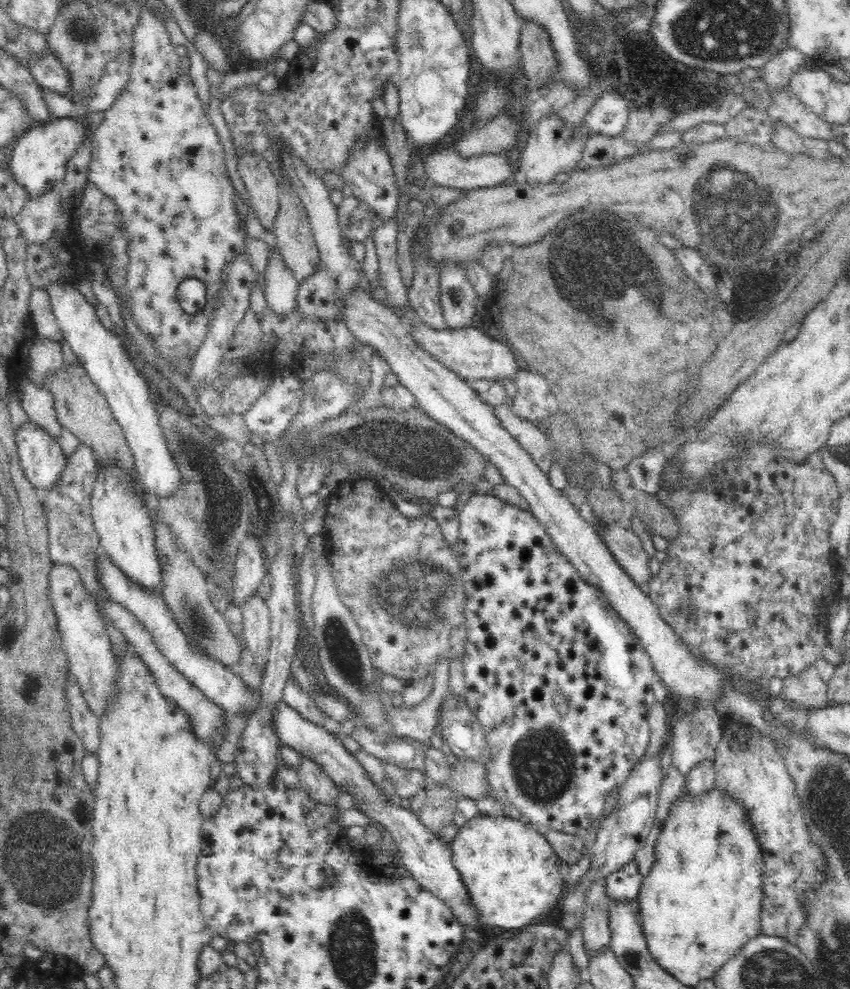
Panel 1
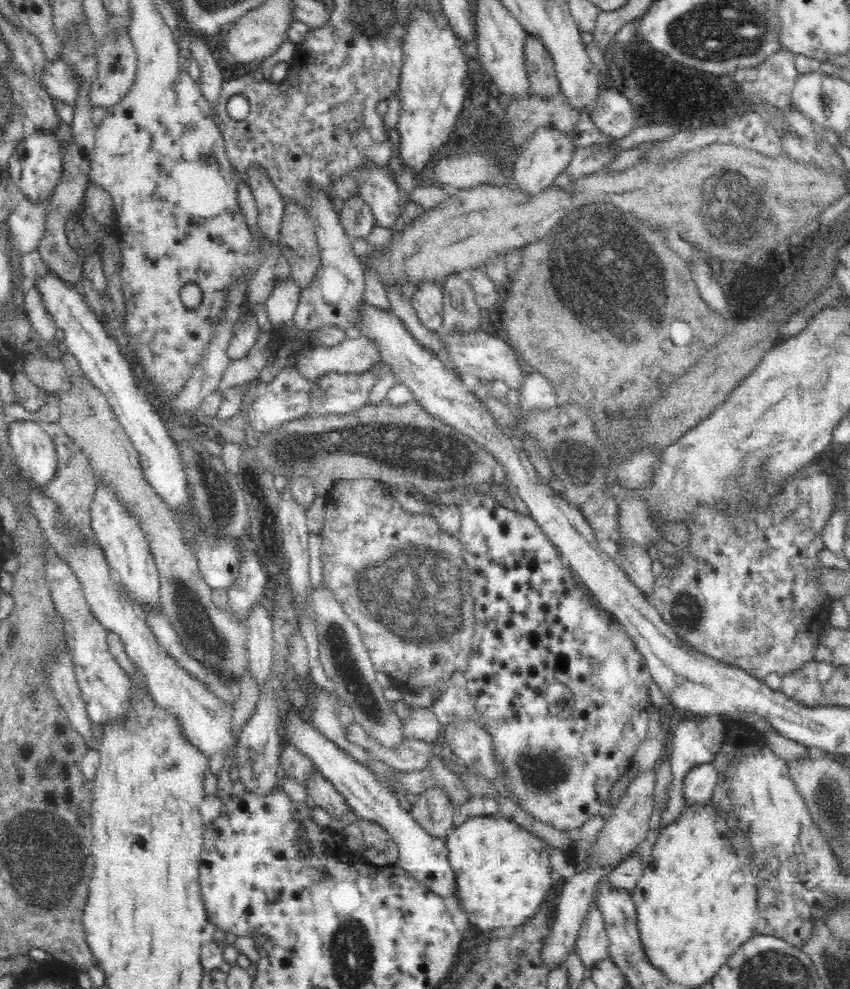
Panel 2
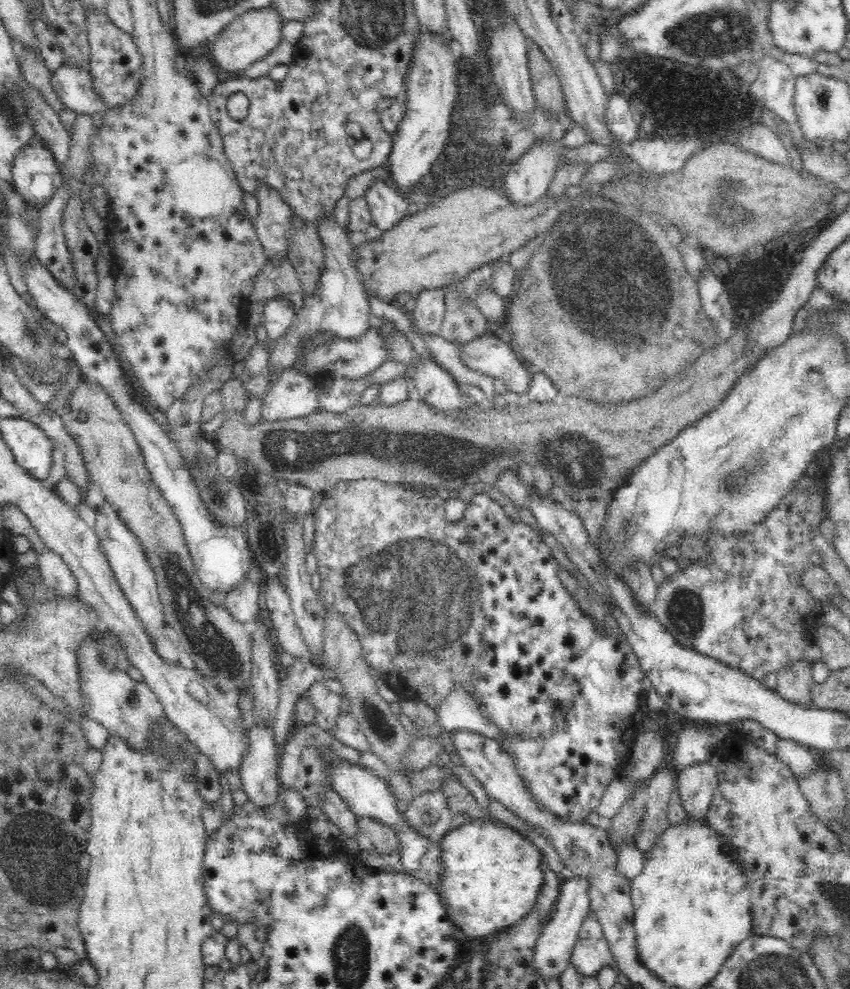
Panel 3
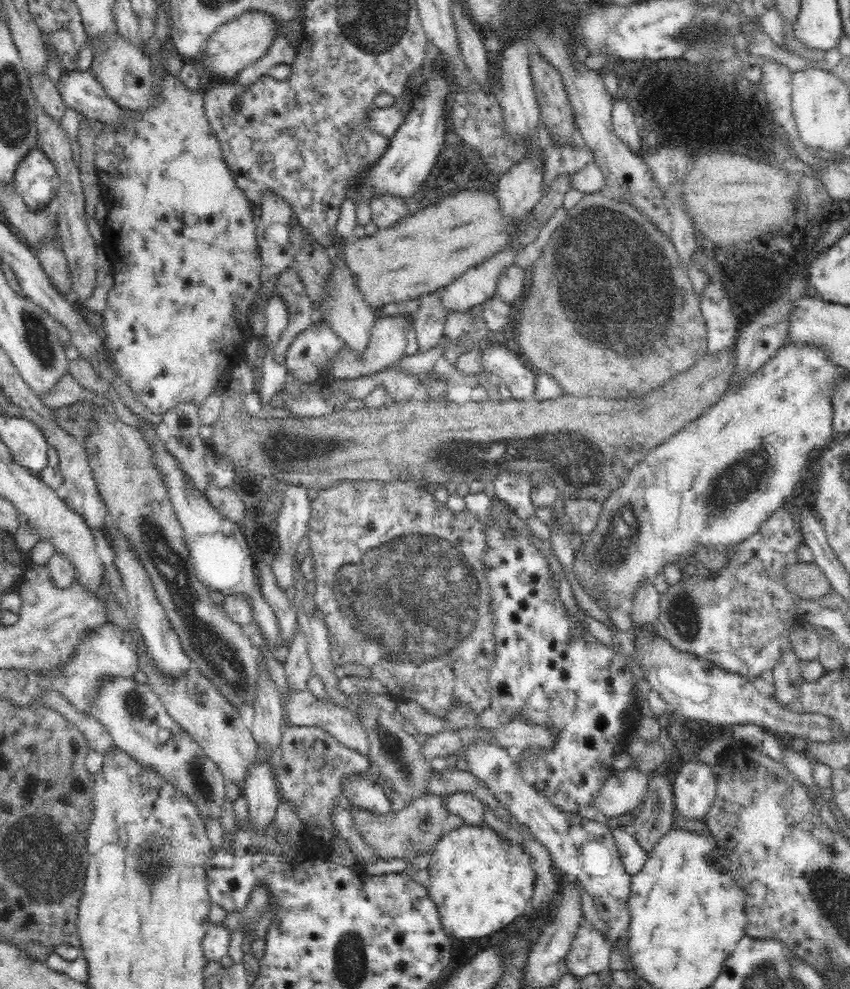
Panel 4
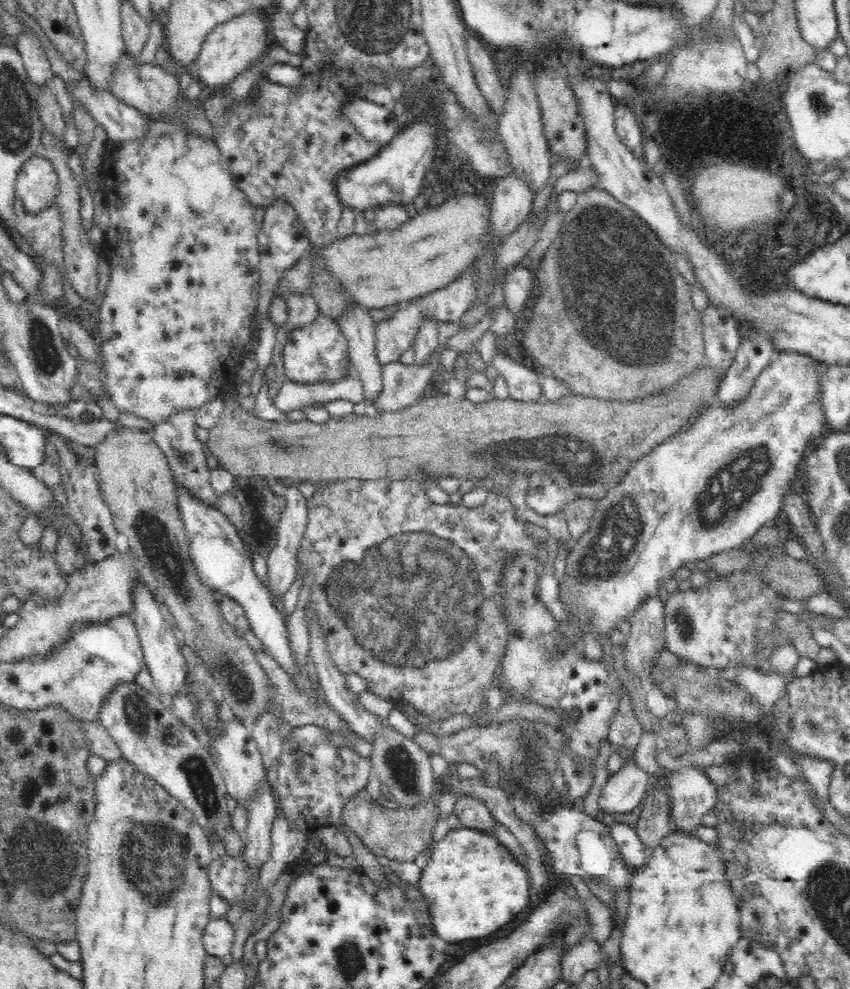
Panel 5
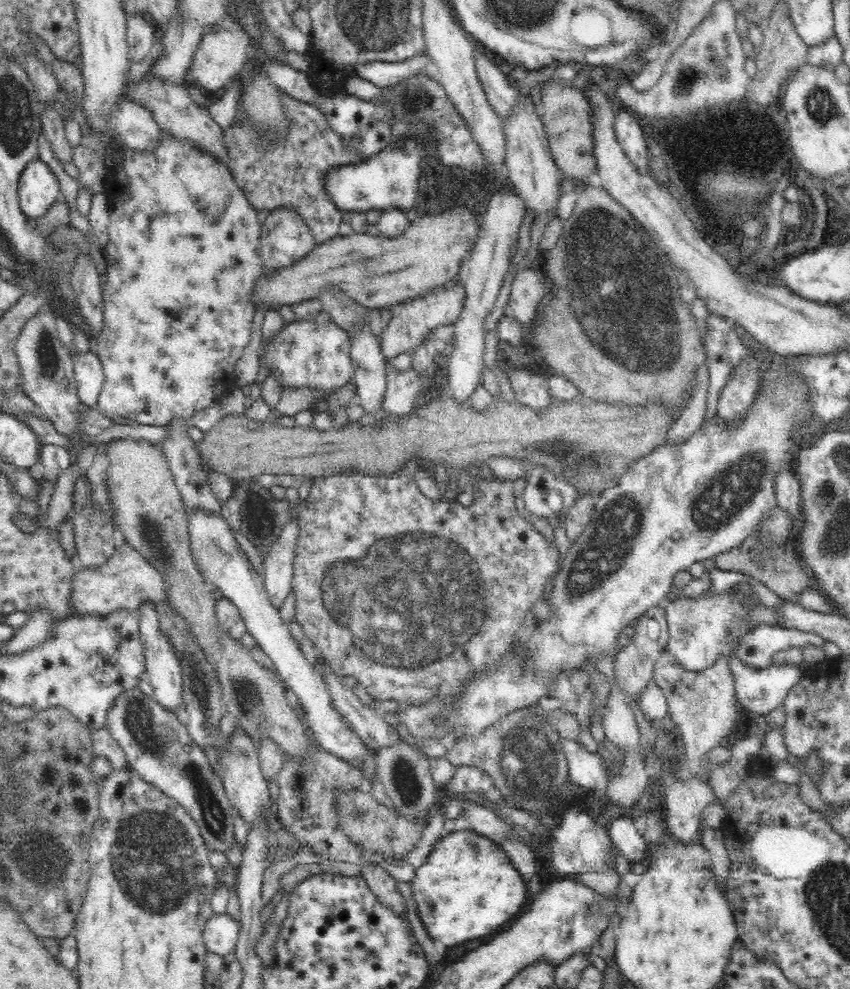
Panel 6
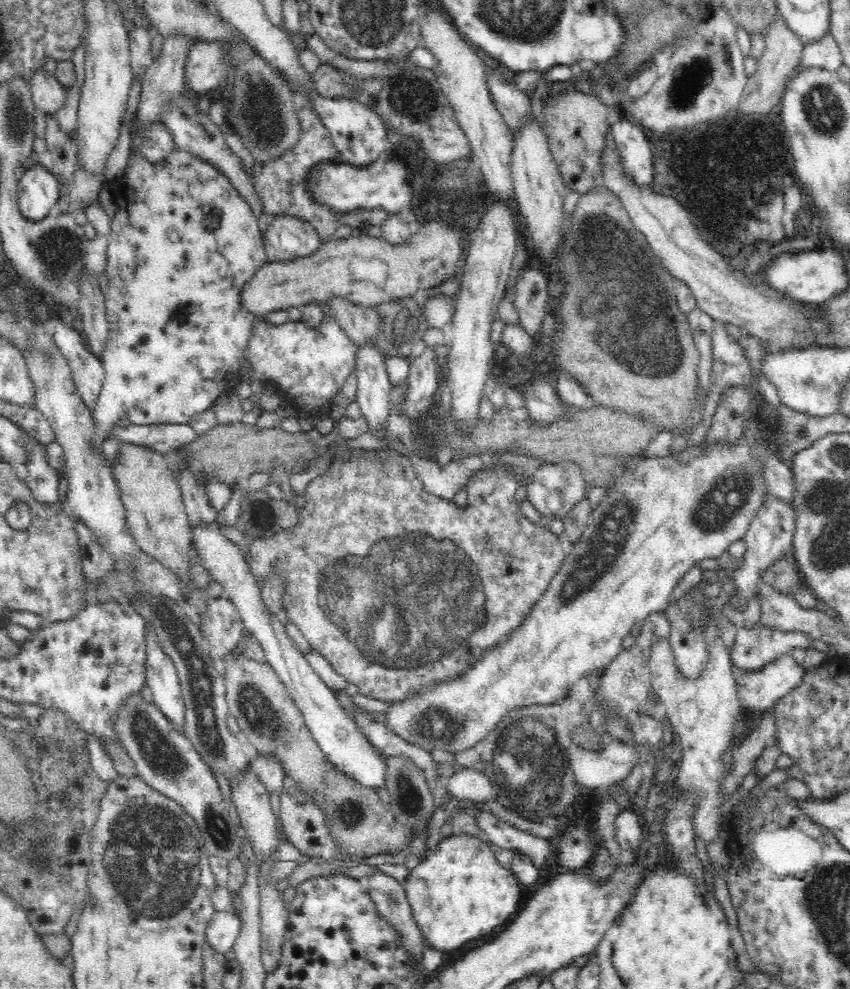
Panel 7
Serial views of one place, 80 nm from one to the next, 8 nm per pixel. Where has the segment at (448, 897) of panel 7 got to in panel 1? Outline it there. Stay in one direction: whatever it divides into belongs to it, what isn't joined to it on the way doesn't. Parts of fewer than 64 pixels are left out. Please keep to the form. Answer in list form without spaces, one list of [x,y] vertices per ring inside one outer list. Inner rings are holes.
[[[514,814],[498,818],[476,816],[458,831],[451,844],[454,865],[461,872],[488,927],[498,931],[523,929],[556,908],[567,877],[562,875],[560,859],[544,835],[542,830]]]

